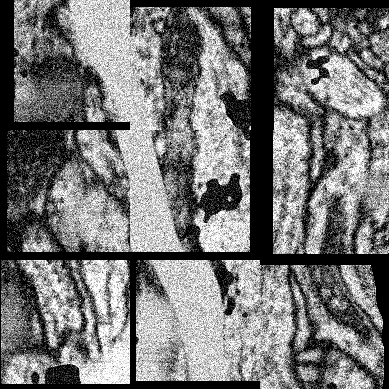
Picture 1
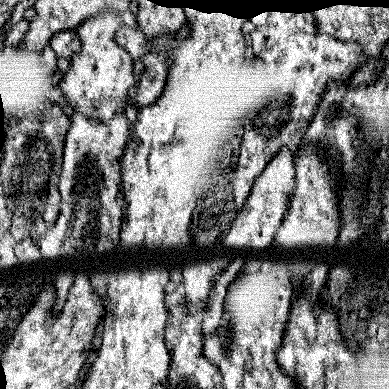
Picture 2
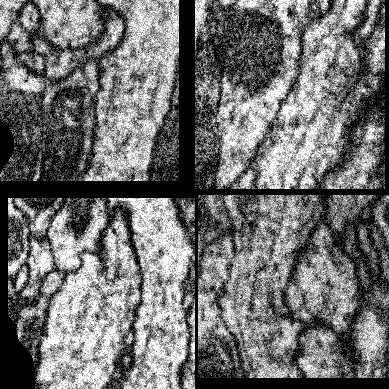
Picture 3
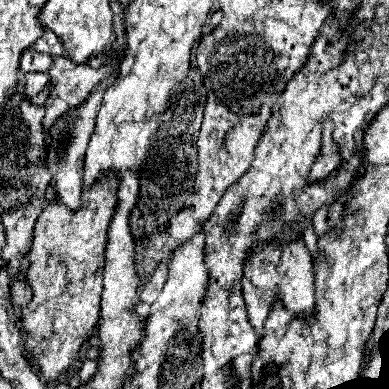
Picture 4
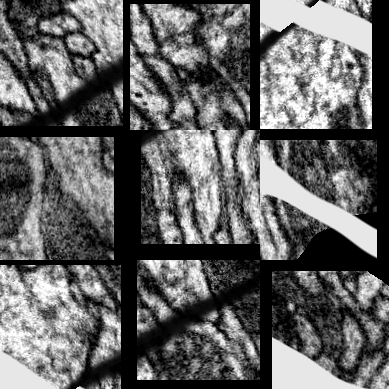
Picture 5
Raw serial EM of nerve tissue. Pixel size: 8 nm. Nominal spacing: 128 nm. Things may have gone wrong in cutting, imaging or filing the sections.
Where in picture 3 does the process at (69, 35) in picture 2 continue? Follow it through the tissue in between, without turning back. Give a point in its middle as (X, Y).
(30, 18)

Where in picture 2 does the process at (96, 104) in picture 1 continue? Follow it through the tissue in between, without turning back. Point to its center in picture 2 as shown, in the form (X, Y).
(251, 231)

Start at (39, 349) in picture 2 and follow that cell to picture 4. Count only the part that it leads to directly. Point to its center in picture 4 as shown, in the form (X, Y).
(66, 273)

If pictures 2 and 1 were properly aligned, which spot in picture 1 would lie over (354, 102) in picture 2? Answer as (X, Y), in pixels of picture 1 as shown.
(24, 59)

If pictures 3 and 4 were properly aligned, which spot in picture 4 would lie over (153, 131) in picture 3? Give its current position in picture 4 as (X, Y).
(150, 157)

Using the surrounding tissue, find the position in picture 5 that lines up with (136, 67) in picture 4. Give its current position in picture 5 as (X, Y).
(107, 176)

